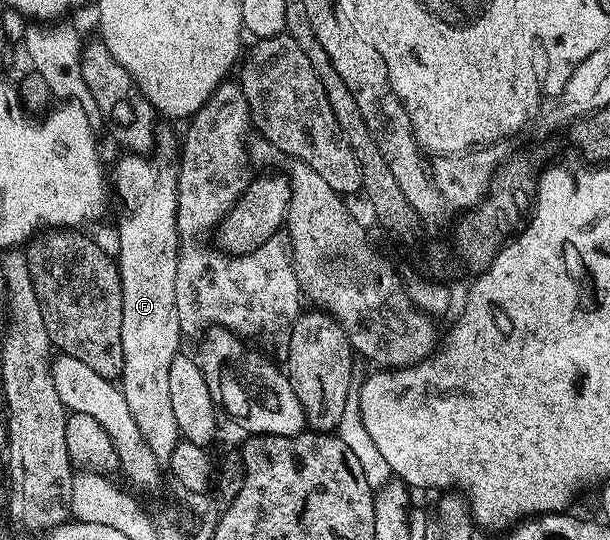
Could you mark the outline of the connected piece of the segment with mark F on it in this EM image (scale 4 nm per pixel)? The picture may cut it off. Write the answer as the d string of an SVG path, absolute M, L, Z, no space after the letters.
M161 128L156 134L156 144L151 153L147 155L124 155L124 158L116 165L116 189L114 191L120 195L120 201L124 204L124 209L128 214L120 221L120 230L116 233L116 241L120 244L120 250L115 250L114 257L120 267L120 282L122 283L122 375L119 380L122 382L122 390L125 395L126 404L130 407L130 412L134 417L134 422L141 431L141 438L146 441L147 447L154 453L158 461L168 463L171 453L177 444L182 440L178 429L178 422L174 419L173 404L170 403L170 363L174 357L181 352L180 341L180 320L178 319L178 307L176 306L176 296L174 295L174 279L178 271L178 259L180 258L180 236L176 226L176 208L178 207L178 175L180 174L180 147L181 142L171 133L170 130Z

